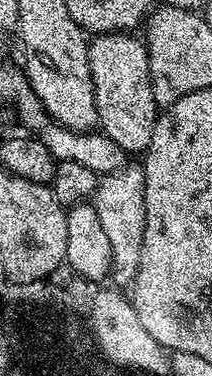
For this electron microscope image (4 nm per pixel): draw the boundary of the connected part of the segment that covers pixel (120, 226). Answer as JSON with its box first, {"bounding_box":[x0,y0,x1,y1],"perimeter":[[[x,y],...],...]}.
{"bounding_box":[92,164,146,288],"perimeter":[[[123,164],[109,174],[97,179],[97,186],[92,195],[92,205],[104,233],[108,235],[108,244],[112,248],[112,264],[110,274],[114,278],[113,285],[126,288],[131,285],[140,268],[140,252],[144,246],[144,188],[146,187],[146,171],[141,165]]]}

